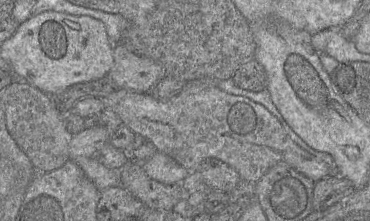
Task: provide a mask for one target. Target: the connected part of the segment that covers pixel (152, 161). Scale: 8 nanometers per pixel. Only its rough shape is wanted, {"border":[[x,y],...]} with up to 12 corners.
{"border":[[160,151],[141,164],[150,178],[181,184],[189,173]]}

